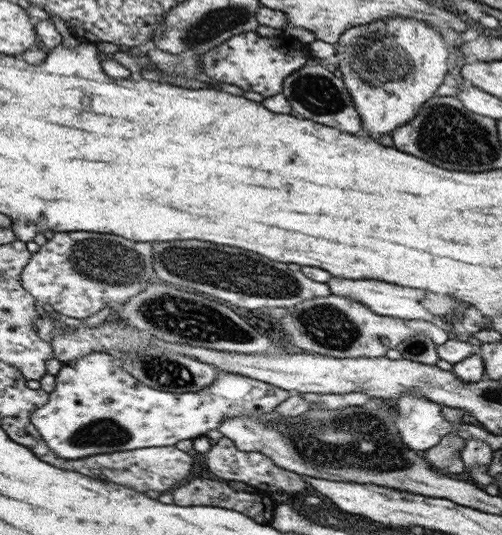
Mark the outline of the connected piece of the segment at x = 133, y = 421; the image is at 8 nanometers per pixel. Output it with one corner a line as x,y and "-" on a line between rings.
92,352
78,360
62,363
60,370
54,376
54,382
54,389
48,394
46,403
30,414
29,422
36,428
46,446
50,446
54,454
66,460
137,448
172,446
181,440
204,436
208,430
216,429
224,417
246,416
254,411
269,412
291,394
278,386
252,380
240,374
222,372
218,368
214,380
206,388
182,394
162,392
137,381
122,369
120,359
100,352

